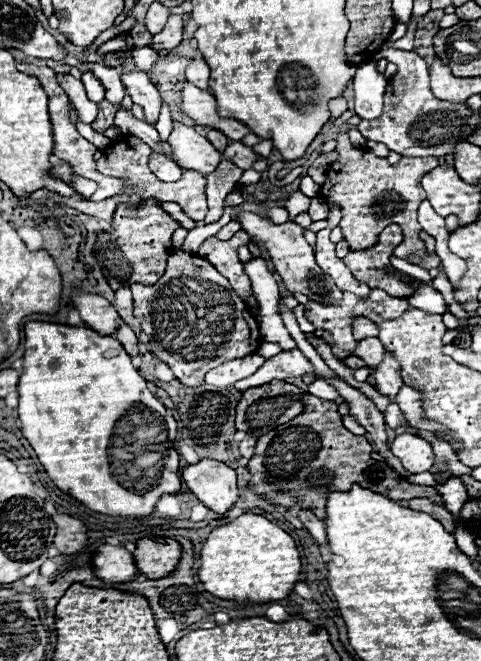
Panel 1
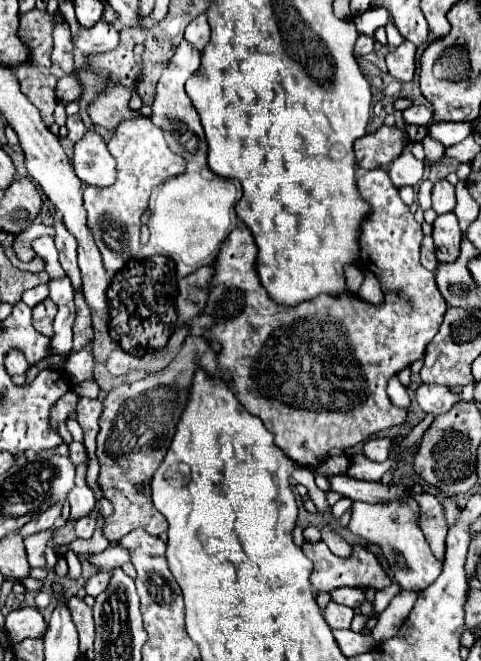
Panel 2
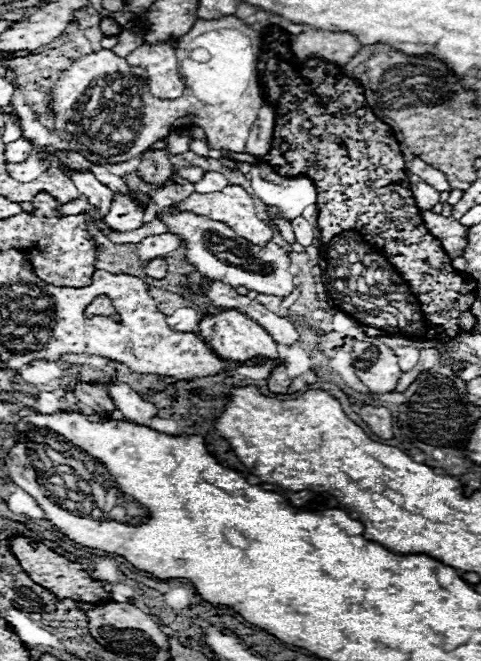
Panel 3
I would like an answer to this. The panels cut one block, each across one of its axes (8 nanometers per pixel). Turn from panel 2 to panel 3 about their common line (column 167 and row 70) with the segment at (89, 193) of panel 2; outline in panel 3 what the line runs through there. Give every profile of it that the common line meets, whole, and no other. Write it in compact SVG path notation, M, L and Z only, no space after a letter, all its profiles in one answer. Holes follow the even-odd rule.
M170 38L154 44L144 42L126 56L126 62L130 66L144 68L144 72L148 72L150 92L152 96L162 100L172 100L182 96L186 88L180 76L180 66L172 42L178 42L178 38Z

